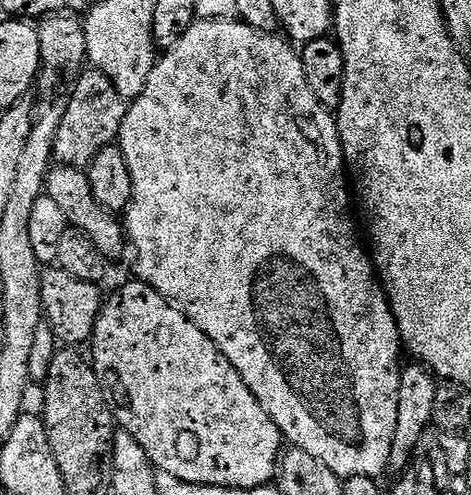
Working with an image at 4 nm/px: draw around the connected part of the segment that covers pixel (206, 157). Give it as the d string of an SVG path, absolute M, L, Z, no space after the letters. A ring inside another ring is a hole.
M231 19L231 21L195 20L194 25L188 27L188 31L182 33L176 44L171 49L165 50L155 60L152 75L148 75L148 83L144 83L144 91L135 101L129 102L122 129L118 132L117 144L122 146L124 159L128 159L128 175L132 175L132 199L128 203L124 214L124 232L129 244L132 246L132 253L134 249L134 265L138 268L137 280L152 286L165 301L170 302L175 309L180 310L193 325L200 327L200 331L204 331L204 335L208 335L208 339L212 339L212 343L218 345L218 350L225 355L228 363L232 363L232 367L236 367L236 371L242 382L248 387L248 391L252 391L252 395L256 395L260 407L264 407L264 411L268 411L268 415L274 420L276 427L280 427L283 438L293 448L302 449L308 455L312 455L313 458L324 463L325 467L330 467L341 479L347 477L381 478L381 473L390 469L392 435L396 435L396 411L394 409L396 408L396 395L400 391L400 375L403 370L403 366L398 365L398 349L400 353L398 324L394 318L394 312L390 310L390 301L386 297L386 290L382 288L381 284L376 283L376 270L367 250L364 248L363 242L361 245L360 242L354 241L354 225L350 222L352 193L348 188L346 156L342 154L342 140L338 134L338 122L335 114L323 107L316 99L316 95L312 95L312 87L308 87L308 83L303 81L302 58L296 52L295 46L287 43L281 36L272 33L261 33L237 19Z

